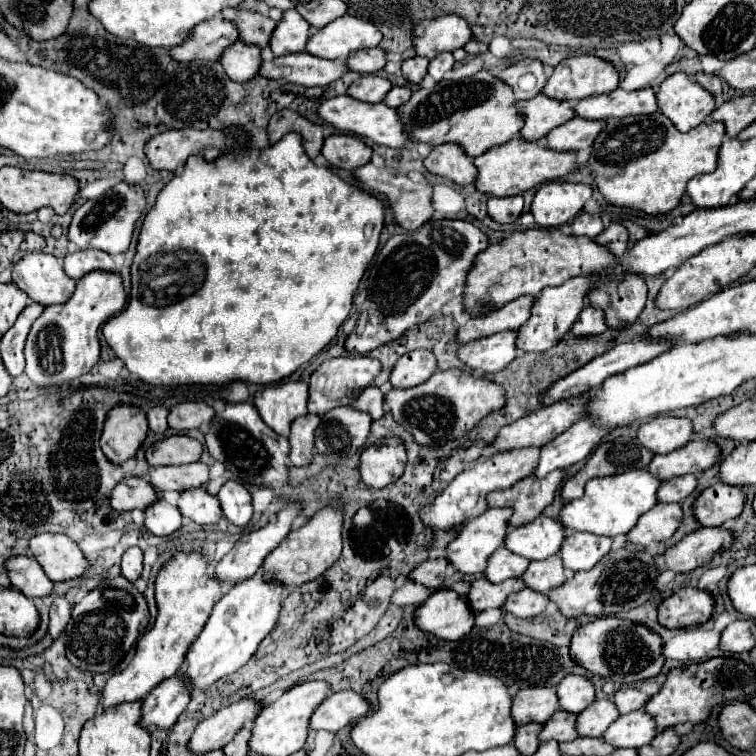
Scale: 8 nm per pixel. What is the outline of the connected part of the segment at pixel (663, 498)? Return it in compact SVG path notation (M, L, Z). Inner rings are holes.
M694 474L670 478L660 486L658 502L682 502L696 490L696 486L698 486L698 478Z

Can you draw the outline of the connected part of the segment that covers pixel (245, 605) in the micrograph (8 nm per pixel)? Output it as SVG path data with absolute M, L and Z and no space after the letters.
M256 572L252 578L236 584L216 602L204 630L186 652L186 672L182 670L182 676L190 680L192 688L206 690L220 678L242 668L252 658L258 644L278 622L282 590L284 588L280 584L268 584L262 580L262 572Z

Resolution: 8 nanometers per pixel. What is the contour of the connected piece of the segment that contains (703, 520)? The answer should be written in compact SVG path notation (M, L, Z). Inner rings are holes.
M716 482L698 496L694 504L694 514L702 526L722 526L742 514L744 502L744 488Z

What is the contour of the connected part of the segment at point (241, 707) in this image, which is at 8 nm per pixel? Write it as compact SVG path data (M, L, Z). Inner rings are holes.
M242 698L218 712L214 712L208 720L200 722L192 740L190 740L190 750L196 754L204 754L210 750L218 750L234 738L234 734L246 724L256 718L262 710L262 702L252 700L252 698Z

